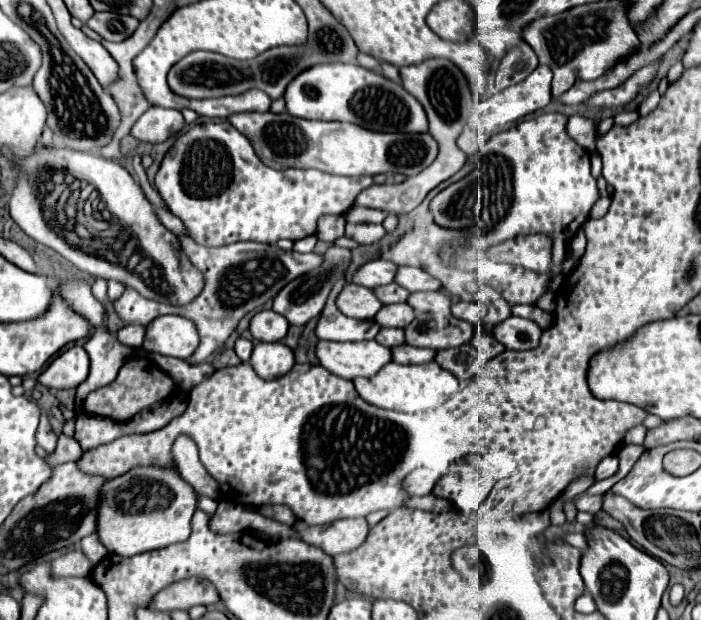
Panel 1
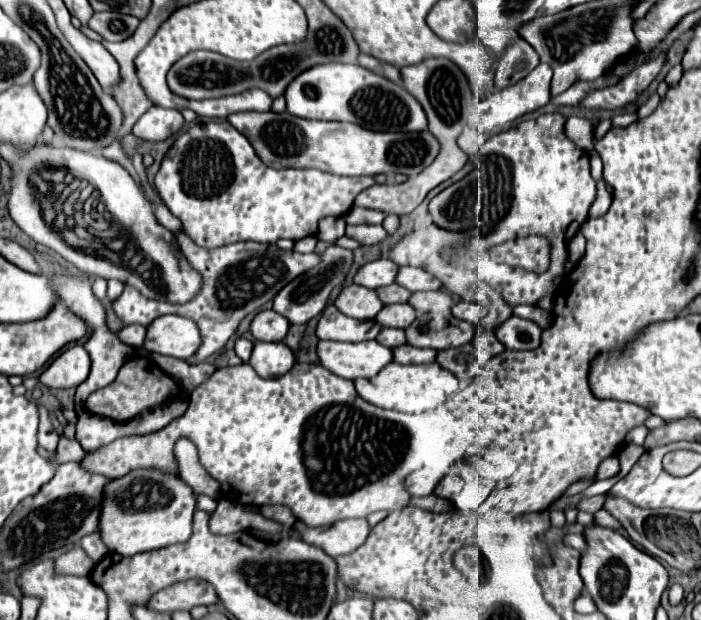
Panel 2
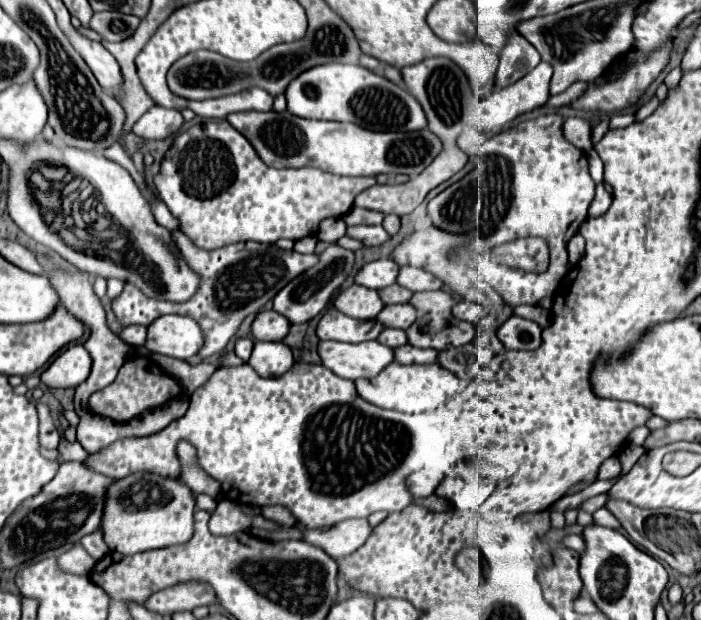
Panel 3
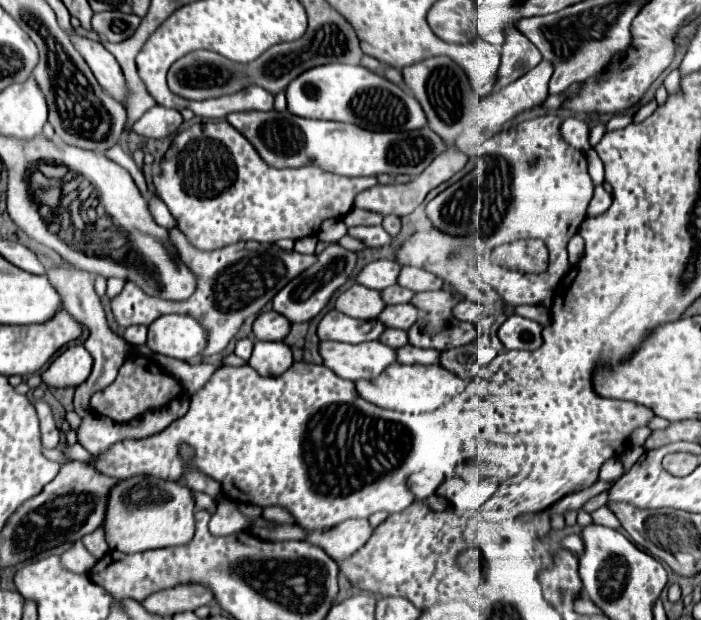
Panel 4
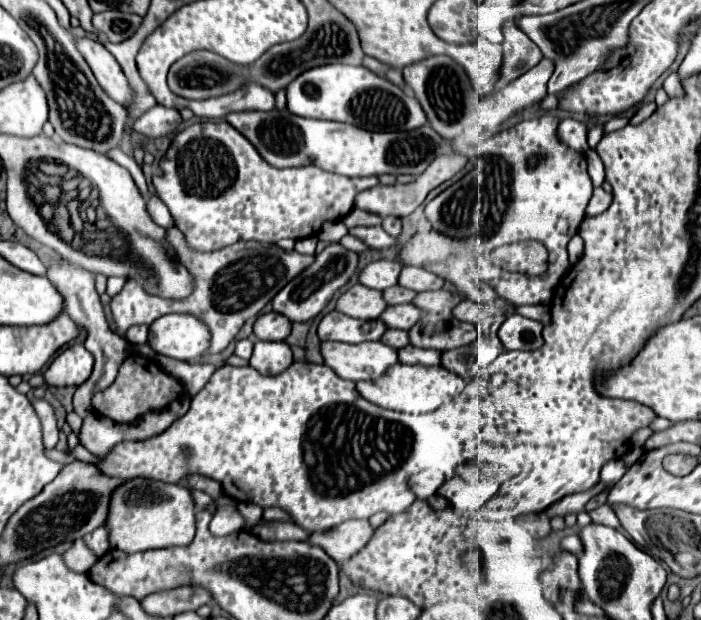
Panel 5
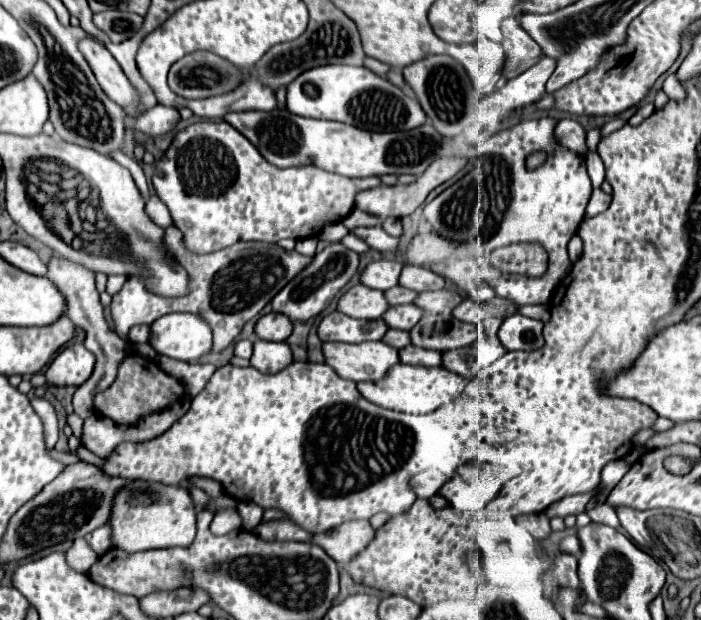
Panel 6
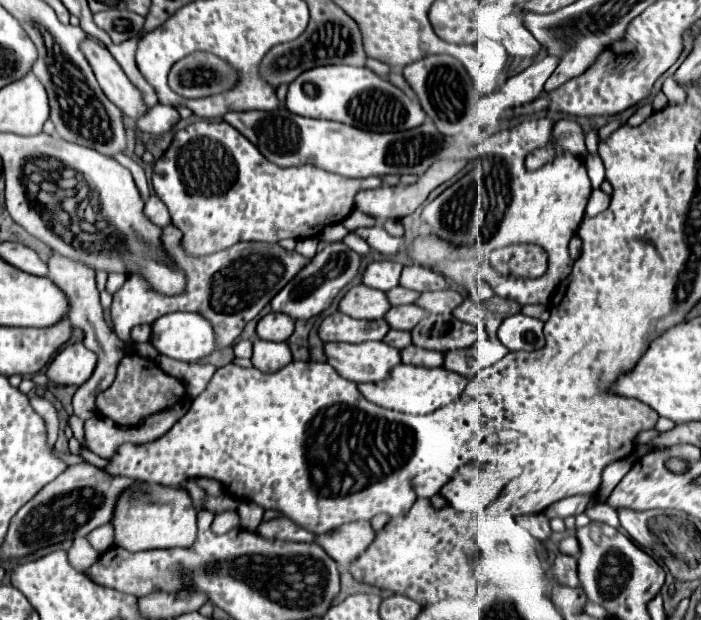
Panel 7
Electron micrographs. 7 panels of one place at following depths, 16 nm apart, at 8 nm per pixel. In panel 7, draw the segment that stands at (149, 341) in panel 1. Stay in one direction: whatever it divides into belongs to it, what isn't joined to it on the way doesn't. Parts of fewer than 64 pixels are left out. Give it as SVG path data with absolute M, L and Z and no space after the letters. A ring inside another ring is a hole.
M174 312L160 316L152 324L150 344L168 358L200 362L214 352L214 332L202 316Z

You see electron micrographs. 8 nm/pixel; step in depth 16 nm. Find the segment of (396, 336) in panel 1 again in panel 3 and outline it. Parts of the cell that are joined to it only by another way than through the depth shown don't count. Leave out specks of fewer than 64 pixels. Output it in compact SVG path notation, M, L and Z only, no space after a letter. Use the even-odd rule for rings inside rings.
M384 328L378 336L378 342L384 344L384 346L390 346L390 348L398 348L398 346L404 346L408 340L406 340L406 332L404 330L396 330L396 328Z

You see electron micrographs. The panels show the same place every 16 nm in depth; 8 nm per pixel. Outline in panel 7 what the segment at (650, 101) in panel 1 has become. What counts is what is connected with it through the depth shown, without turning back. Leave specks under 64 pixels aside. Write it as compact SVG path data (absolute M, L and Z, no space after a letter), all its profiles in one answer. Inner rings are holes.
M651 104L640 106L636 112L627 120L627 124L630 126L638 126L644 122L644 120L646 120L646 118L648 118L652 113L653 109Z

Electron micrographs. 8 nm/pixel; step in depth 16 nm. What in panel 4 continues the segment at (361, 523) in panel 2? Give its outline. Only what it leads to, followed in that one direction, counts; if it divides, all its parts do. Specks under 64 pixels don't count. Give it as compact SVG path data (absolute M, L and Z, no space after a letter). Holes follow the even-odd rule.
M346 520L336 524L336 528L328 528L326 532L306 530L306 542L320 546L334 560L348 558L358 548L362 548L370 536L372 526L368 520Z

